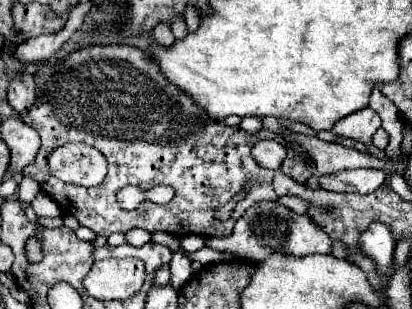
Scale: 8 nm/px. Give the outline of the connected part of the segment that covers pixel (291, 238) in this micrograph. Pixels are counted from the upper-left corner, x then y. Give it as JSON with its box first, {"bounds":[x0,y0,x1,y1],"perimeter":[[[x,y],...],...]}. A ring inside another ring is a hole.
{"bounds":[205,202,331,260],"perimeter":[[[261,202],[255,204],[253,208],[249,208],[235,224],[233,232],[229,238],[205,238],[205,246],[217,250],[217,252],[225,252],[223,250],[223,242],[227,252],[235,252],[237,256],[245,256],[247,260],[257,260],[255,256],[247,256],[247,248],[249,248],[249,236],[255,238],[263,248],[269,250],[279,250],[285,254],[293,254],[293,256],[305,256],[305,254],[329,254],[331,252],[331,238],[313,224],[313,220],[309,220],[307,214],[299,216],[295,212],[291,212],[289,208],[285,208],[279,202]]]}

